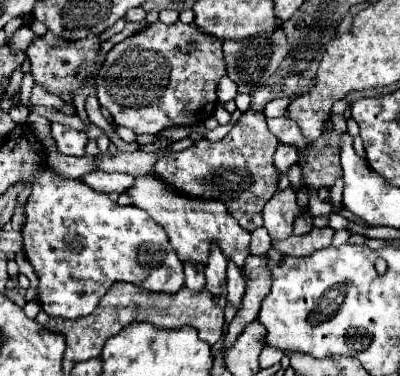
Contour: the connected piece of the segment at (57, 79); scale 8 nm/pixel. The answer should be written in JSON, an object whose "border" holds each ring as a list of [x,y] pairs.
{"border":[[[48,32],[46,36],[40,36],[40,38],[36,38],[30,44],[28,50],[26,50],[26,54],[28,54],[30,62],[32,62],[30,70],[32,70],[34,82],[40,84],[40,86],[44,86],[48,92],[60,96],[62,92],[72,94],[74,90],[78,90],[84,84],[90,68],[96,62],[98,50],[100,50],[98,36],[88,36],[86,40],[68,42],[68,40],[62,40],[62,38],[54,36],[52,32]]]}

